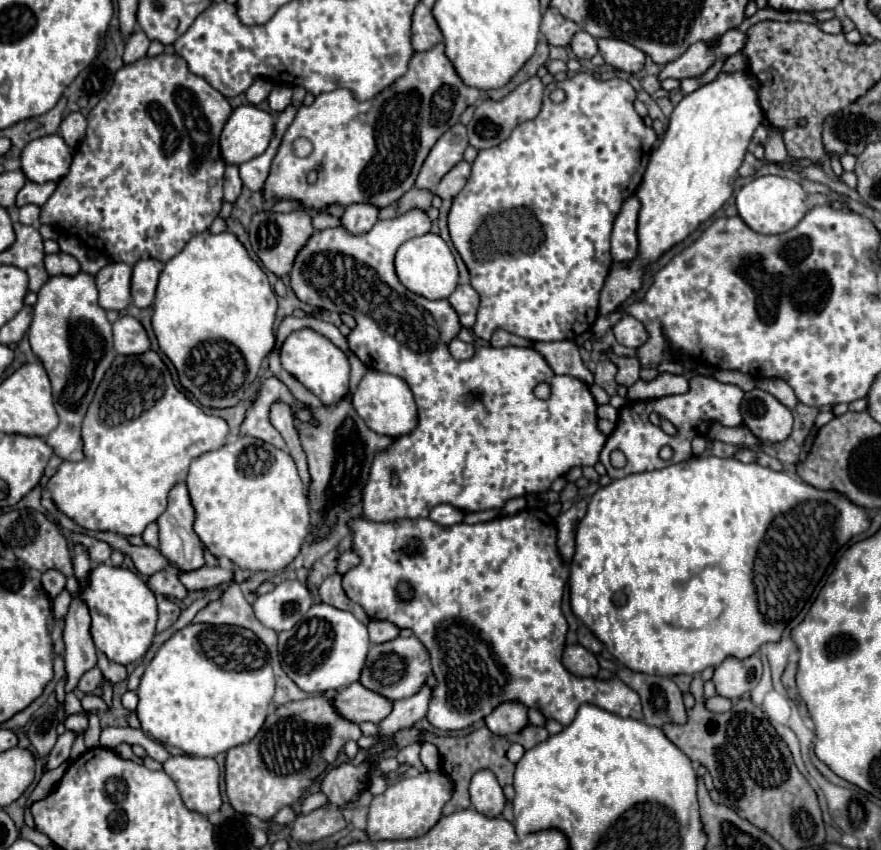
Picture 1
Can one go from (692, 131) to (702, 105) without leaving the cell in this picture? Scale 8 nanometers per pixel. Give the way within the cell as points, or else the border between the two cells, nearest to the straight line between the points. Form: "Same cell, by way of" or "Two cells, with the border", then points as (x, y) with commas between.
Same cell, by way of (698, 118)

